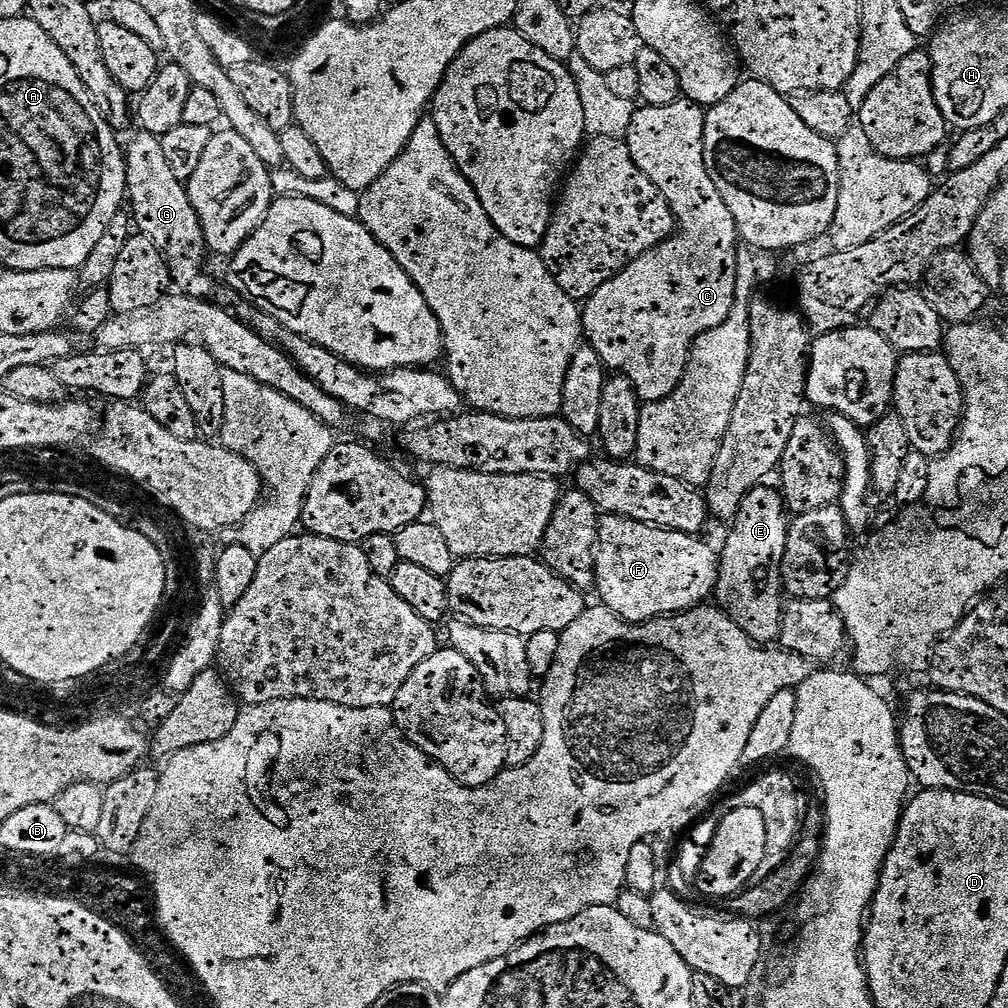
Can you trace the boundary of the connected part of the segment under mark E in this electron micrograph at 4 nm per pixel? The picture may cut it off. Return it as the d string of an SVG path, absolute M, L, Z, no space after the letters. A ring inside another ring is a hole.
M757 486L746 494L738 510L732 533L722 548L722 576L732 587L736 608L740 611L744 633L761 646L780 639L780 620L786 603L786 561L790 513L784 497L775 487Z

